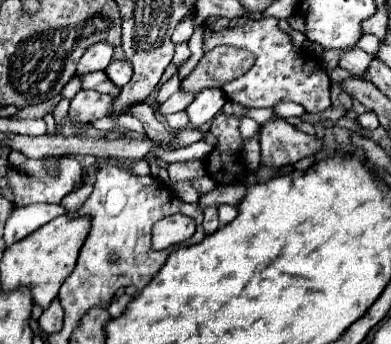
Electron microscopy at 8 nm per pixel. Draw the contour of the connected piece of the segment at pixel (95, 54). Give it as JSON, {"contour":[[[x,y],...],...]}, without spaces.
{"contour":[[[94,44],[90,46],[84,56],[80,58],[80,64],[76,68],[76,76],[82,76],[84,72],[98,72],[98,70],[106,70],[106,66],[112,60],[112,46],[108,44]]]}

